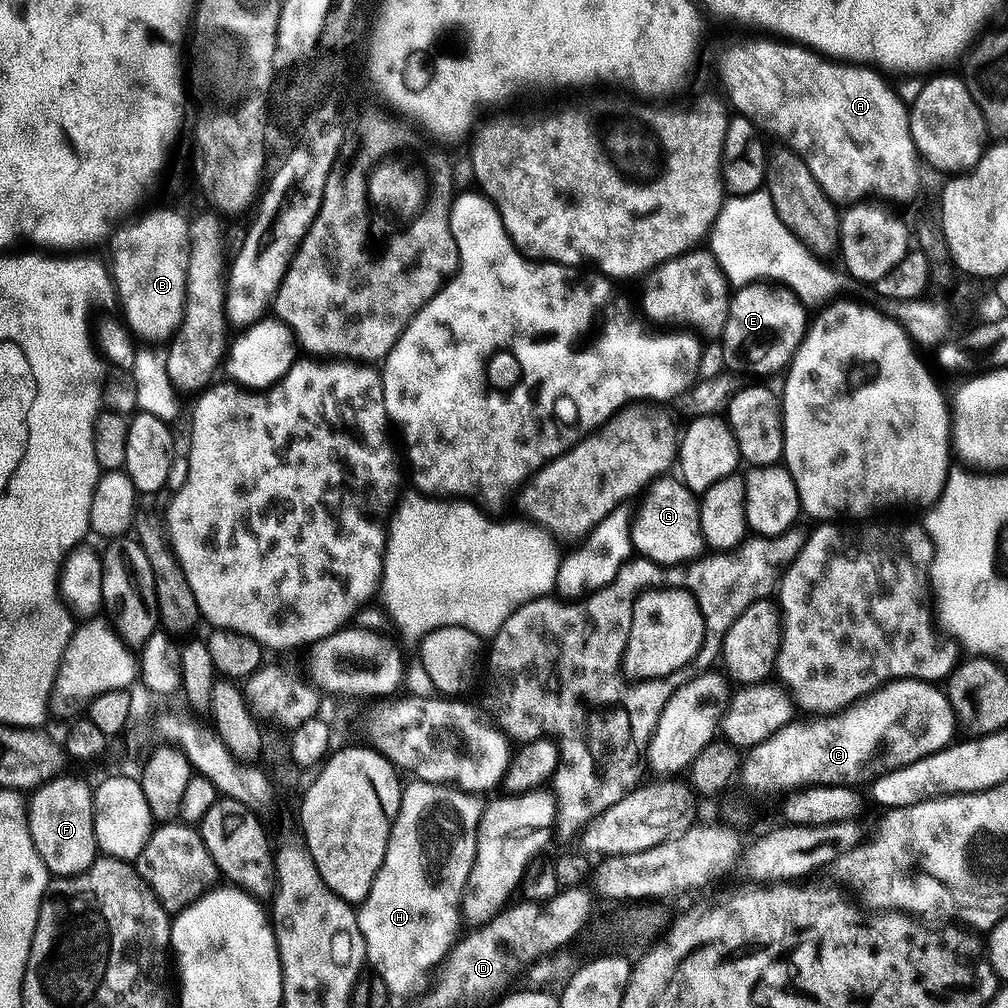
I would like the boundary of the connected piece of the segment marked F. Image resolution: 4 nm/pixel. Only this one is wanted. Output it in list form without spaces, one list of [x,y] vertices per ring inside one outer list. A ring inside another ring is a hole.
[[[61,774],[47,780],[31,793],[28,805],[30,838],[34,838],[34,850],[42,858],[53,877],[82,874],[98,858],[94,834],[93,785],[76,776]]]

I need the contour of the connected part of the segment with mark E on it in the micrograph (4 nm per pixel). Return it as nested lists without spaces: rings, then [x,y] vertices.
[[[757,282],[739,285],[731,293],[726,314],[724,360],[736,374],[749,372],[752,378],[768,378],[771,372],[783,373],[810,323],[809,309],[782,284]]]

